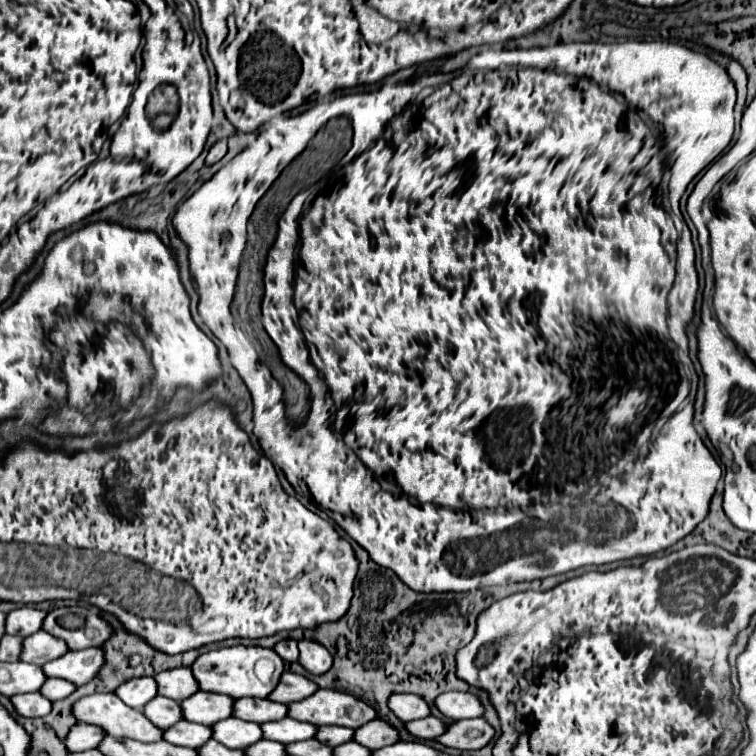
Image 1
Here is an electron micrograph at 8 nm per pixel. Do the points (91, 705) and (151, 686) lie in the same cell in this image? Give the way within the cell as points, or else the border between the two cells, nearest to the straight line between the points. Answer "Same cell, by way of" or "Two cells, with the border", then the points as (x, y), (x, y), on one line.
Two cells, with the border (115, 693), (130, 708), (143, 711)

